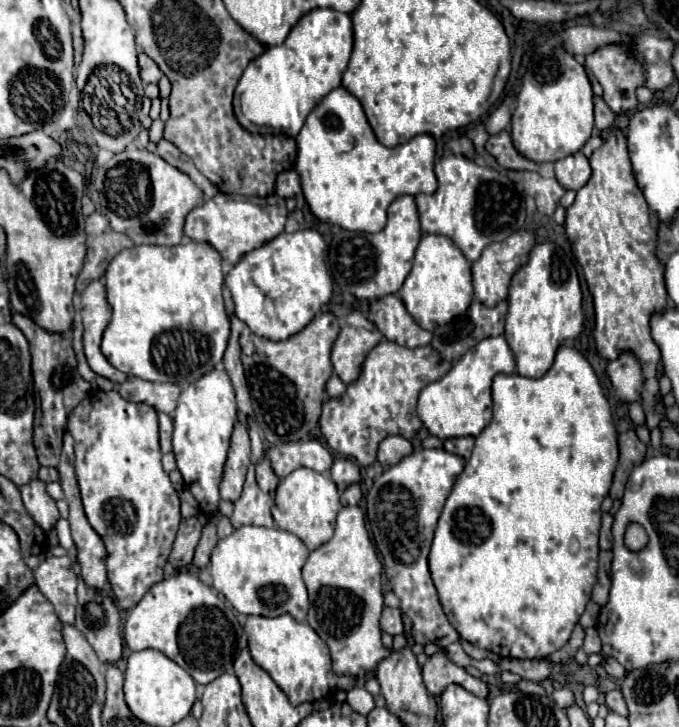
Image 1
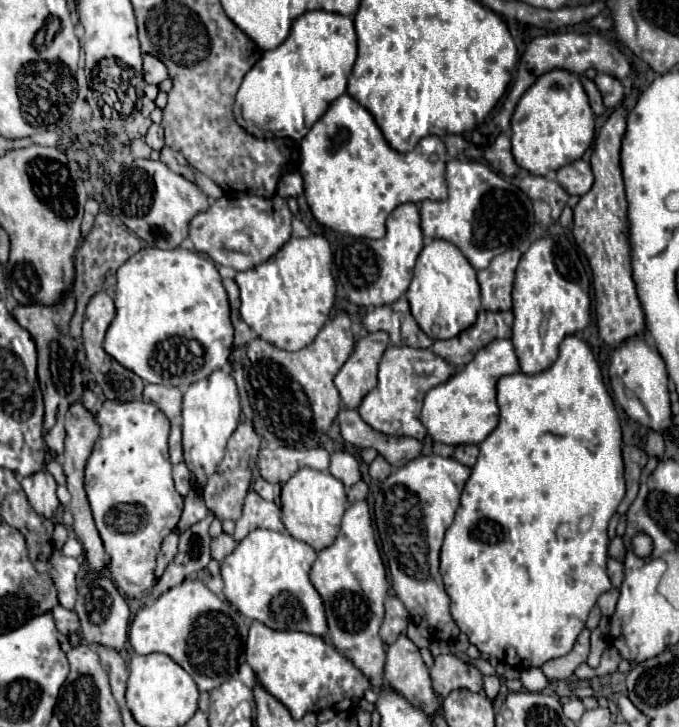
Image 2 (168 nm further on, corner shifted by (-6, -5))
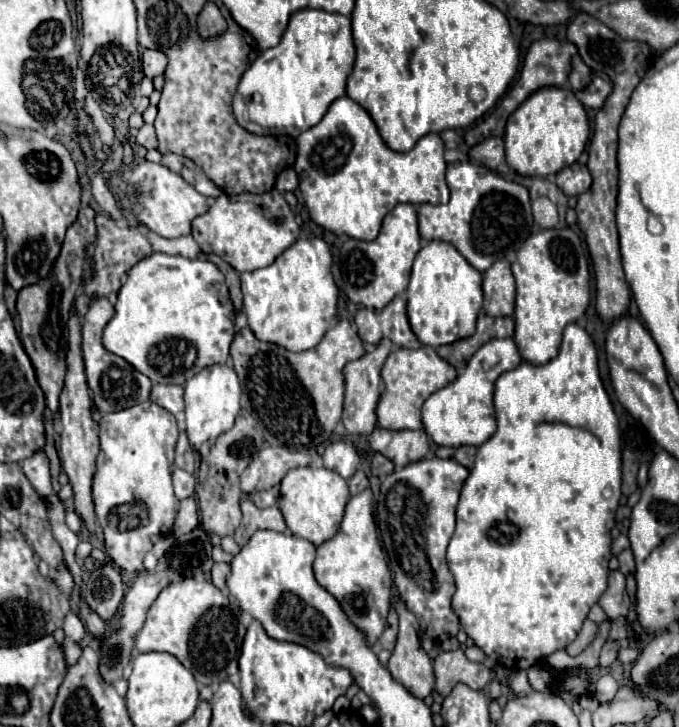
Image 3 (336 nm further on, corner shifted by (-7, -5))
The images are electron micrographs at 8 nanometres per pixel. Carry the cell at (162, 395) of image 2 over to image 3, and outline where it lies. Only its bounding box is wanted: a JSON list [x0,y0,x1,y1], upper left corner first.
[151,384,183,414]

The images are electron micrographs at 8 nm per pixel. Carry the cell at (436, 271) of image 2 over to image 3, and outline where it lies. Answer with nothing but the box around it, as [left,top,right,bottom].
[407,240,483,346]

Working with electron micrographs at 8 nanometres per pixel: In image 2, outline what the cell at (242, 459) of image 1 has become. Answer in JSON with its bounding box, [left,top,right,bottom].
[206,420,260,520]

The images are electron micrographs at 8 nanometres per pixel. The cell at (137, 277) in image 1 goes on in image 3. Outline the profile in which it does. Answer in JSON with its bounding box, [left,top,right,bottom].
[103,254,235,386]

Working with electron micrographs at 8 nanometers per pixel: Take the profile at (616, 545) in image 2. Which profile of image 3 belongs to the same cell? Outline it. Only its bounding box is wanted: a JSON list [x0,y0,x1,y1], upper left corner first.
[619,548,635,574]

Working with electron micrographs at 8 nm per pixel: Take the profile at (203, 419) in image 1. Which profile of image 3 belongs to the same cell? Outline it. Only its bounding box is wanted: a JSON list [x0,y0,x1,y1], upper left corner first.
[185,364,241,456]

